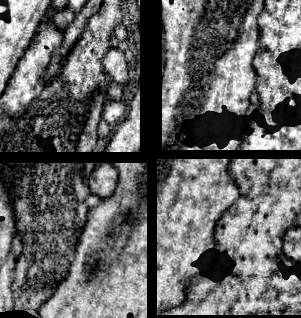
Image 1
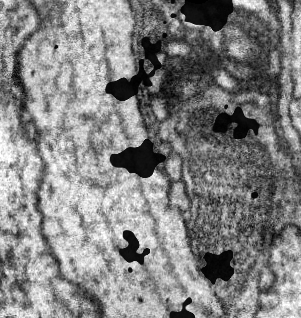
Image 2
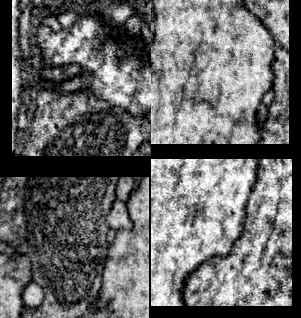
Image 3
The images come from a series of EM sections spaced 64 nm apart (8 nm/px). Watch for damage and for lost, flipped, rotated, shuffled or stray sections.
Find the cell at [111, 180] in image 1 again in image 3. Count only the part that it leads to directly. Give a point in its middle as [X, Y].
[119, 220]

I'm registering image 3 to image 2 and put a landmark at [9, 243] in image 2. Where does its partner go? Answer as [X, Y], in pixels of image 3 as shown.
[282, 230]

